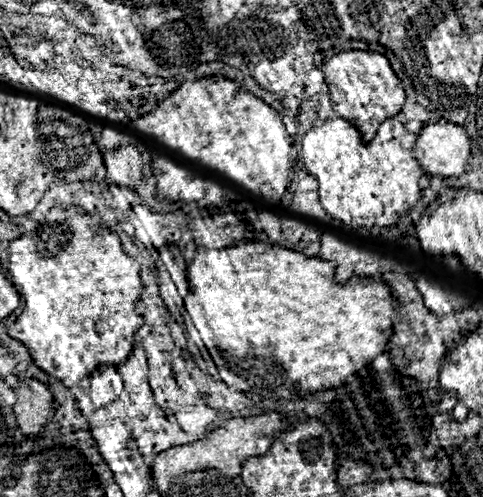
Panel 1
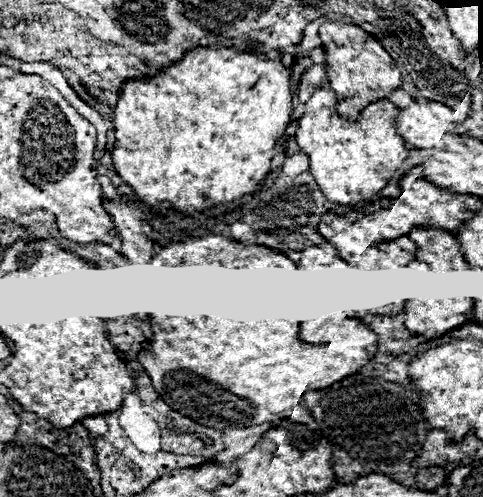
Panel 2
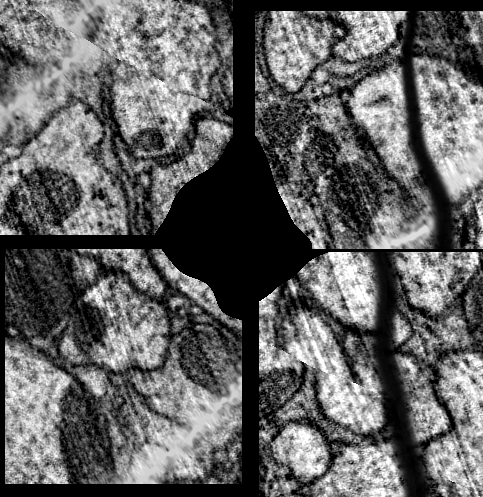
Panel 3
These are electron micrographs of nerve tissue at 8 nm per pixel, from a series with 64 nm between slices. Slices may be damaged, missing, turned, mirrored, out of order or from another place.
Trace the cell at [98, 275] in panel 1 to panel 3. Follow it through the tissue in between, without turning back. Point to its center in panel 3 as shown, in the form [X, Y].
[155, 46]

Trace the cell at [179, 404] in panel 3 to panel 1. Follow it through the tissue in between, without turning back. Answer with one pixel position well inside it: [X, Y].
[201, 488]

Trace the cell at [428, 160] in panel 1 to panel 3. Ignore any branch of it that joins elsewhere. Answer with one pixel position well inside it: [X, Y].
[303, 452]

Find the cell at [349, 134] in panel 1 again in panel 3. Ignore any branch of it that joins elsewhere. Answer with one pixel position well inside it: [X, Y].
[387, 480]

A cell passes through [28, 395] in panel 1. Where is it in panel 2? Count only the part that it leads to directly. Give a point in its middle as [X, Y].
[2, 429]

